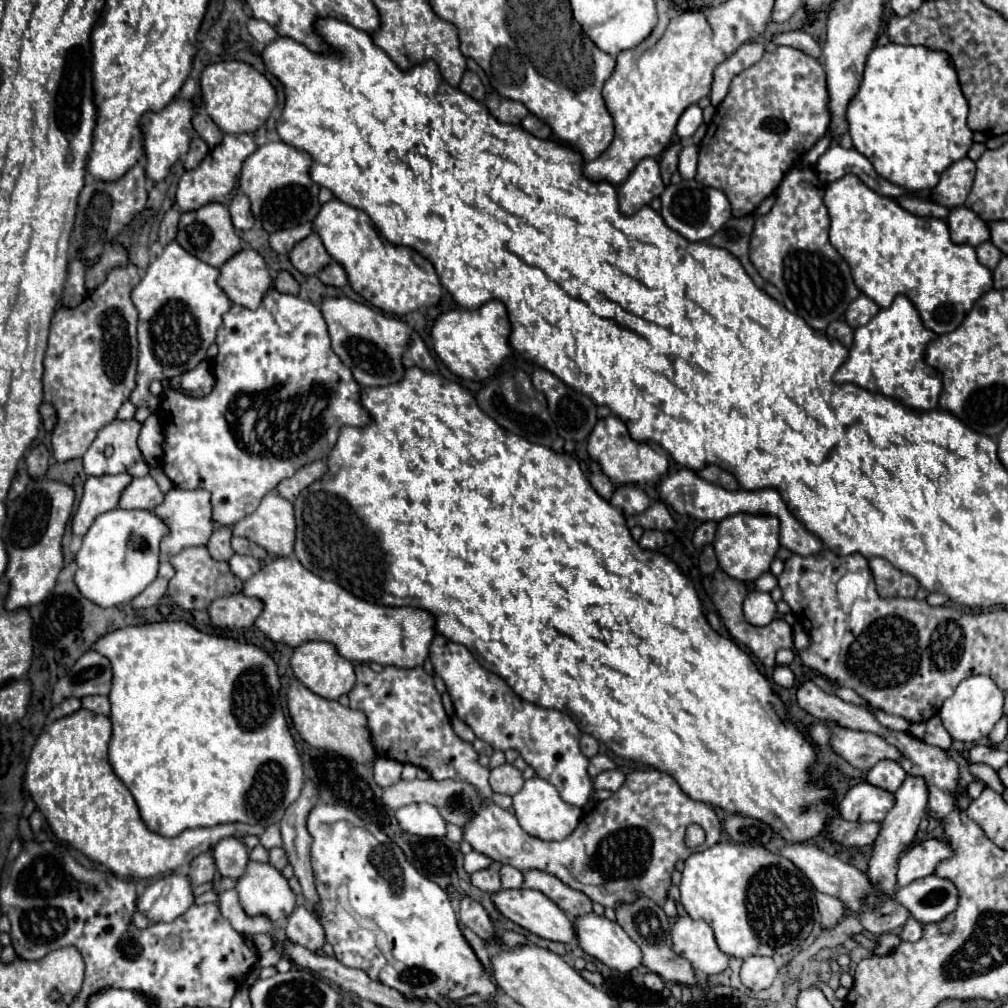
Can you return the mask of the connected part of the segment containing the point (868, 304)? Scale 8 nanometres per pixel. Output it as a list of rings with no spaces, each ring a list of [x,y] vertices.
[[[860,295],[848,305],[848,309],[846,309],[846,323],[852,329],[856,329],[856,327],[868,323],[878,311],[880,311],[880,307],[876,307],[876,303],[872,299],[868,299],[866,295]]]

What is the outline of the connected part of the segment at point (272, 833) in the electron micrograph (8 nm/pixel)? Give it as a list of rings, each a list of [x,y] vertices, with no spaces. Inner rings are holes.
[[[276,825],[268,827],[268,829],[266,829],[266,833],[260,837],[260,845],[262,845],[264,849],[280,847],[280,845],[282,845],[282,843],[280,843],[280,829],[278,829]]]

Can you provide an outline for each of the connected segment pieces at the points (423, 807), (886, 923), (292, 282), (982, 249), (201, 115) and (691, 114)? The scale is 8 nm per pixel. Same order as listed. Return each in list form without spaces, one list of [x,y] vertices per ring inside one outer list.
[[[412,803],[396,811],[396,819],[406,833],[418,837],[442,837],[446,835],[446,821],[428,803]]]
[[[892,897],[884,905],[880,905],[876,911],[864,909],[860,913],[862,927],[872,935],[892,933],[892,931],[900,929],[908,919],[910,919],[908,911],[904,911],[904,907],[900,907]]]
[[[278,271],[276,279],[274,279],[274,289],[280,293],[290,293],[290,295],[298,295],[298,283],[296,279],[288,273],[288,271]]]
[[[990,241],[978,245],[978,247],[976,247],[976,253],[978,253],[980,263],[982,263],[984,267],[988,267],[990,271],[996,269],[996,265],[998,265],[998,261],[1000,261],[1000,257],[1002,257],[1002,253],[1000,253]]]
[[[200,107],[192,119],[192,125],[196,129],[196,133],[208,143],[208,147],[216,147],[216,143],[220,143],[222,139],[222,131],[216,127],[216,123],[212,123],[212,119],[208,117],[208,113]]]
[[[690,105],[690,107],[682,113],[682,117],[678,119],[676,135],[678,135],[680,139],[692,137],[700,125],[702,125],[702,109],[700,109],[698,105]]]

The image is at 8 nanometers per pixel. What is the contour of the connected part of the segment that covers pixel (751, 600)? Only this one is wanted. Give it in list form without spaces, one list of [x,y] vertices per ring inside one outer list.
[[[750,591],[744,599],[744,617],[752,625],[768,625],[776,619],[776,603],[772,601],[770,593],[762,591]]]

